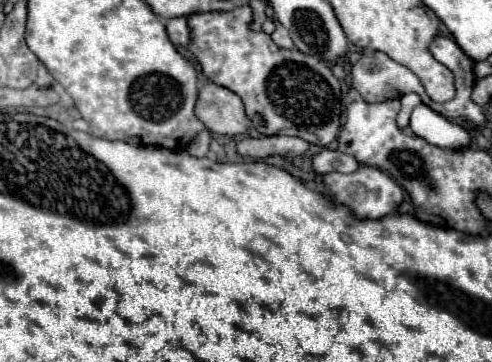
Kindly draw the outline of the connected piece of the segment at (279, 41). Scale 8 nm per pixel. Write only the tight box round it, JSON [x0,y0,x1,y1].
[270,21,294,49]

